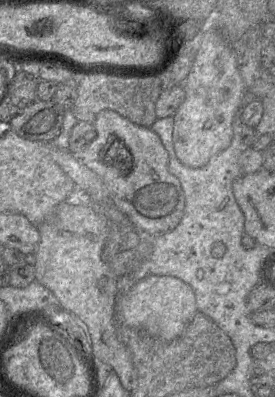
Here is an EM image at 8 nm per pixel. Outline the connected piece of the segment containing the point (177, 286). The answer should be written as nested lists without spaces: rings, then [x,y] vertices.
[[[149,275],[116,301],[116,320],[125,326],[170,342],[178,338],[198,312],[193,289],[171,276]]]

